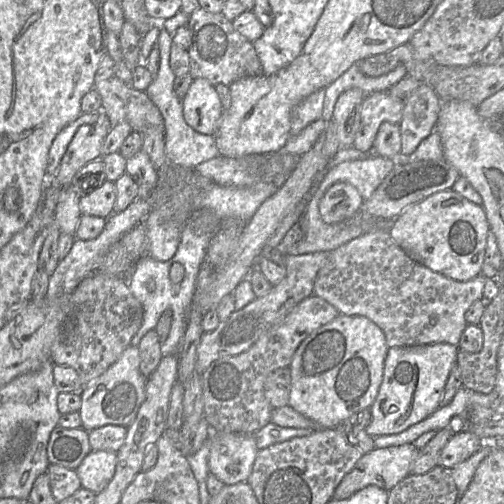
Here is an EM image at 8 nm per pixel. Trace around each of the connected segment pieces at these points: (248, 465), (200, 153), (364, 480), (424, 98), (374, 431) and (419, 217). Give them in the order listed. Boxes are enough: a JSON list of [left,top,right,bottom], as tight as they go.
[[209,432,259,485],[145,28,219,169],[332,444,419,499],[400,83,442,154],[366,343,458,437],[389,188,489,281]]

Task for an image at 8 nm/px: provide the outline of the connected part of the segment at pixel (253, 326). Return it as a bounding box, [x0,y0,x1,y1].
[195,251,330,374]

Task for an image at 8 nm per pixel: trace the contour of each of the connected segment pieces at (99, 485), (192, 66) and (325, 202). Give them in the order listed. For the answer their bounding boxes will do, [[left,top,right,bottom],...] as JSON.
[[75,450,116,493],[187,7,263,86],[319,182,363,224]]

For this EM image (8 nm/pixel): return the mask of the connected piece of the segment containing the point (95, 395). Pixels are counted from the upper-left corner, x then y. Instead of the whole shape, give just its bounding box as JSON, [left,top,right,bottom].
[79,345,147,431]

